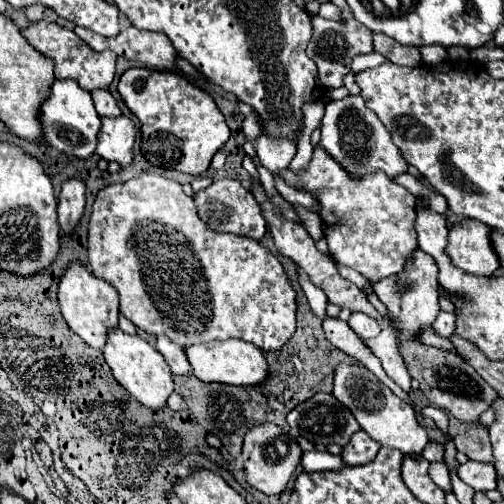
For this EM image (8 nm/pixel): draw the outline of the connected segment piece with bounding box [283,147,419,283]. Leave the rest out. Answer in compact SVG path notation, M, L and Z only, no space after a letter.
M317 147L307 171L301 175L295 175L291 169L287 169L283 173L283 181L291 187L297 187L297 185L303 187L307 193L313 193L321 201L319 217L323 221L321 229L329 243L329 255L337 263L359 271L367 281L375 283L377 279L399 273L411 261L413 251L417 251L419 247L417 231L415 231L415 219L417 219L415 201L417 199L413 199L413 195L405 187L391 181L385 173L373 173L365 179L351 179L351 175L345 175L345 171L341 171L341 167L337 167L337 163L329 159L329 155L325 155L323 147Z

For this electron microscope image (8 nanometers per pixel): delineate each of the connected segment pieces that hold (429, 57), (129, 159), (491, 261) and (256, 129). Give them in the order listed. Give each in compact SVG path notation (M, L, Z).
M421 47L421 55L423 55L423 61L429 65L439 65L449 59L447 49L443 47Z
M129 117L103 119L101 139L97 143L97 155L105 161L115 161L121 167L133 163L133 143L137 137L135 123Z
M461 219L449 231L447 253L453 265L471 275L493 275L501 263L491 245L491 227L475 219Z
M253 113L243 121L243 133L245 133L245 141L255 141L261 135L261 125L257 123Z

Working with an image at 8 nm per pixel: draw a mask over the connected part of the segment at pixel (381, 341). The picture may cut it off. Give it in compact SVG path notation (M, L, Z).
M381 323L381 333L373 339L363 341L375 357L379 357L385 373L407 393L411 393L411 375L399 355L397 349L397 331L393 331L393 327L389 327L389 323Z

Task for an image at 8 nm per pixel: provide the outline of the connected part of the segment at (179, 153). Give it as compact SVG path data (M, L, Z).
M133 67L121 75L117 89L125 105L141 121L141 151L155 167L203 175L215 151L229 139L229 127L215 101L175 71Z

